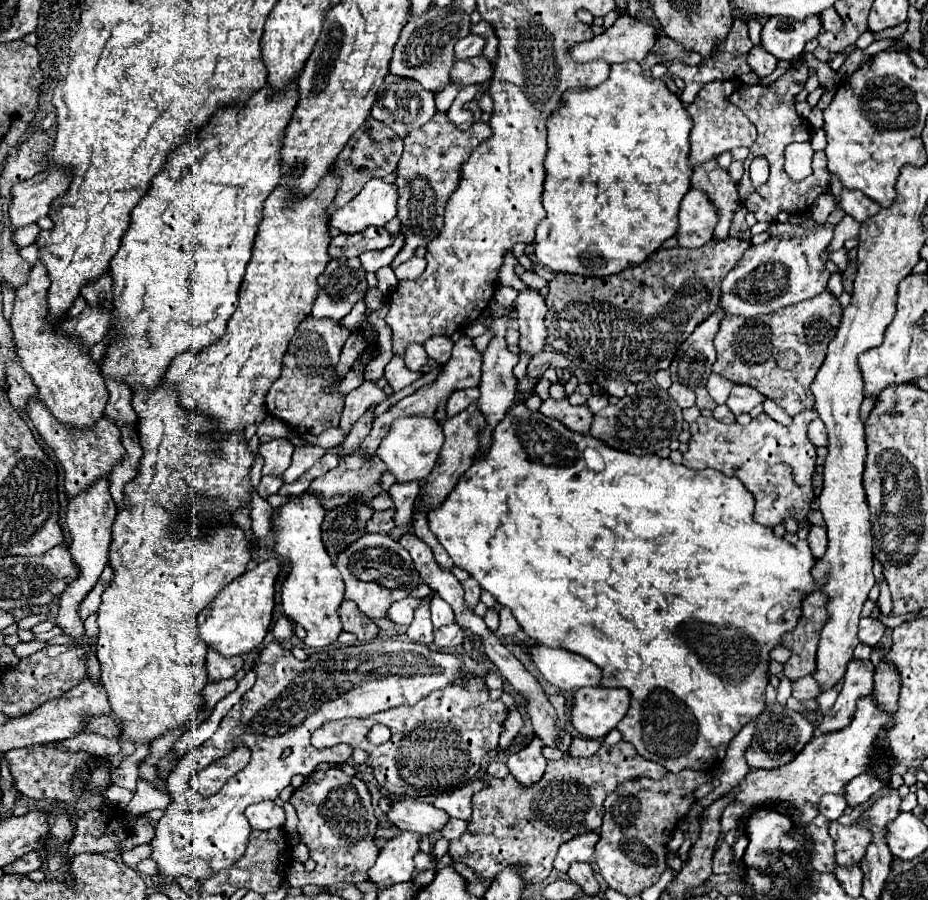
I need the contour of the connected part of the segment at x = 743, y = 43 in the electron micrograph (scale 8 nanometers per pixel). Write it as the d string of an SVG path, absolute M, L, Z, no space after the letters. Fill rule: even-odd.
M736 20L734 26L732 26L732 30L730 30L730 34L728 34L728 38L724 40L724 46L720 46L720 50L716 50L716 54L712 56L712 60L702 60L702 64L700 64L700 66L694 66L694 68L688 66L688 64L684 64L684 62L664 62L664 66L666 66L674 76L678 76L678 78L684 80L686 88L684 88L684 92L680 94L680 100L682 100L684 104L690 104L704 84L714 82L714 80L736 80L736 78L740 78L742 74L748 74L748 72L750 72L750 66L748 66L748 62L746 62L746 52L748 52L750 48L752 48L752 42L750 42L750 38L748 38L748 26L746 26L746 22Z

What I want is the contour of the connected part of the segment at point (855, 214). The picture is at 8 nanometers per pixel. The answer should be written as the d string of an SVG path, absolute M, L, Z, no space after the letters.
M842 190L840 204L846 210L846 214L852 216L854 220L858 220L858 222L866 222L868 218L872 218L872 214L876 216L882 208L882 206L878 206L876 202L872 202L870 198L866 198L864 194L860 194L856 190Z

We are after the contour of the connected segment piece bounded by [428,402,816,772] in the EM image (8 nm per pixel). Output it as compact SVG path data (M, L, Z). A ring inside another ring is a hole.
M516 402L510 406L500 426L496 426L496 430L492 432L490 448L484 454L474 456L468 472L470 480L462 476L460 482L454 486L452 494L448 494L444 502L428 510L430 530L446 548L454 564L470 572L470 576L476 578L484 590L488 590L502 606L510 608L522 630L534 642L546 644L550 648L564 648L576 652L604 670L602 686L622 686L630 690L630 710L620 720L620 724L603 738L606 744L614 746L624 738L634 744L640 756L662 764L670 772L680 772L684 768L714 768L724 758L726 746L740 732L740 728L762 714L766 706L764 688L768 684L768 654L780 644L782 634L796 626L800 618L800 600L816 590L816 582L812 582L810 576L814 558L808 542L798 540L798 546L794 546L784 538L776 538L770 528L754 522L754 496L734 476L728 478L726 474L710 468L702 472L692 472L682 464L676 466L670 462L670 458L660 458L656 454L636 456L614 450L610 446L604 446L604 442L600 442L598 438L568 430L556 418L532 412L526 402ZM588 446L596 448L604 458L602 472L594 472L586 466L582 452Z

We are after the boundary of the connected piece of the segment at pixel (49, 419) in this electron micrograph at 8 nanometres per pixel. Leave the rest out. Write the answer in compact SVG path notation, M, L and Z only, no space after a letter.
M34 398L28 406L28 416L34 424L34 428L38 430L38 434L42 436L42 440L54 450L58 462L64 468L64 490L68 498L74 498L78 494L82 494L84 490L88 490L94 482L98 482L100 478L106 478L124 458L124 446L120 440L120 430L114 426L112 420L102 418L96 428L88 430L88 432L72 432L66 430L64 424L60 424L42 404L38 398Z

